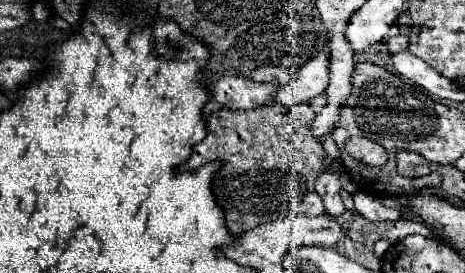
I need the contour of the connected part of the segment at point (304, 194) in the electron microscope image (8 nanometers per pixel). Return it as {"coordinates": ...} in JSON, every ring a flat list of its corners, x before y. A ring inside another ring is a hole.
{"coordinates":[[271,102,271,106,263,106,263,110,219,110,209,116,207,120,207,138,195,144,193,154,189,162,181,166,185,168,197,168,213,160,223,160,223,168,213,180,213,192,219,200,219,204,225,210,227,228,231,234,241,236,247,230,253,230,255,226,263,222,271,222,277,218,283,218,287,214,305,214,305,216,319,216,325,214,323,200,315,192,315,180,323,172,323,148,311,138,311,122,315,118,313,106,309,102,285,108,281,102]]}

